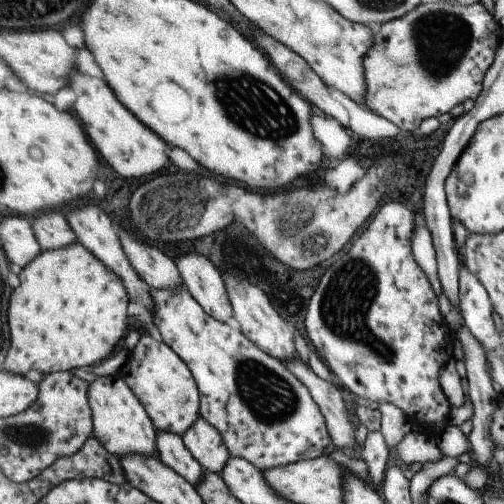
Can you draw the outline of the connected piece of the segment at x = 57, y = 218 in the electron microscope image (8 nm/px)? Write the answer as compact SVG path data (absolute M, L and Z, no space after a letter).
M59 210L47 211L36 216L31 222L43 251L65 248L78 241L66 214Z

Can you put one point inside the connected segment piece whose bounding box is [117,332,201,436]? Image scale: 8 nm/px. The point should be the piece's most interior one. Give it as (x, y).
(162, 380)

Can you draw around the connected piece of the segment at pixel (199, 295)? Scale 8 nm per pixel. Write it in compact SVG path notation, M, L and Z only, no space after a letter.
M195 252L185 253L173 260L180 270L184 285L199 304L217 320L235 324L234 308L217 266L203 254Z

